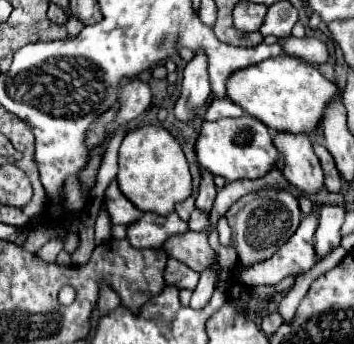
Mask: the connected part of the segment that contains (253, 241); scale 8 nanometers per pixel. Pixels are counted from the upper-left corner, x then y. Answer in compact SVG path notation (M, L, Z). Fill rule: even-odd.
M271 189L267 193L251 193L233 203L225 213L231 227L231 247L237 251L237 263L249 267L259 261L267 261L275 251L287 243L287 239L297 231L301 221L301 211L297 197L291 191Z

